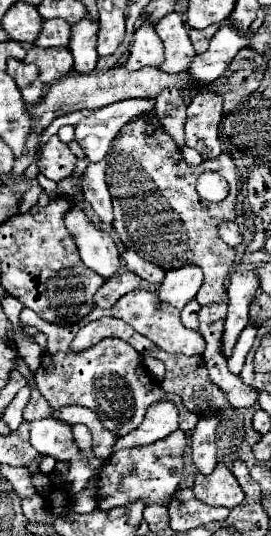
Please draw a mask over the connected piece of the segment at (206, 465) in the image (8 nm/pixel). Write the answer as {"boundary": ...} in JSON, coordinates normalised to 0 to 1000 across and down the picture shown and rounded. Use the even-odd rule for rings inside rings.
{"boundary":[[[742,780],[712,802],[705,813],[705,840],[712,840],[712,862],[727,877],[749,884],[771,884],[786,877],[786,866],[801,862],[801,836],[793,836],[793,802],[808,787],[801,780]]]}

